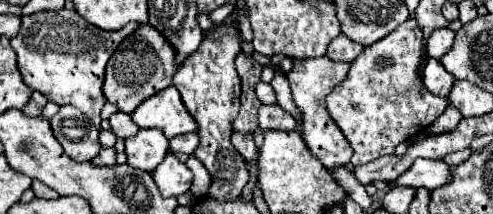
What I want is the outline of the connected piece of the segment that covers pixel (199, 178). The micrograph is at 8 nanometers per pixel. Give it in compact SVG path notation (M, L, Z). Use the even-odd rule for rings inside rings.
M194 156L188 158L186 166L188 166L188 168L192 170L192 174L194 174L194 180L192 180L192 188L190 188L190 192L192 192L196 198L206 196L206 194L208 194L208 188L210 188L210 184L212 184L208 170L206 170L206 168L202 166L202 162L200 162L198 158L194 158Z

